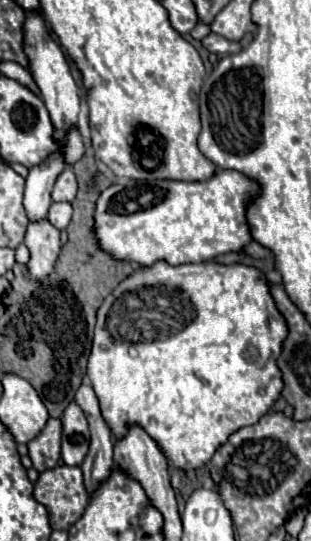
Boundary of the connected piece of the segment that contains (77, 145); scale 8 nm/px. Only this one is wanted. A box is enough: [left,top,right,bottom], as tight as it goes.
[68,127,84,165]

